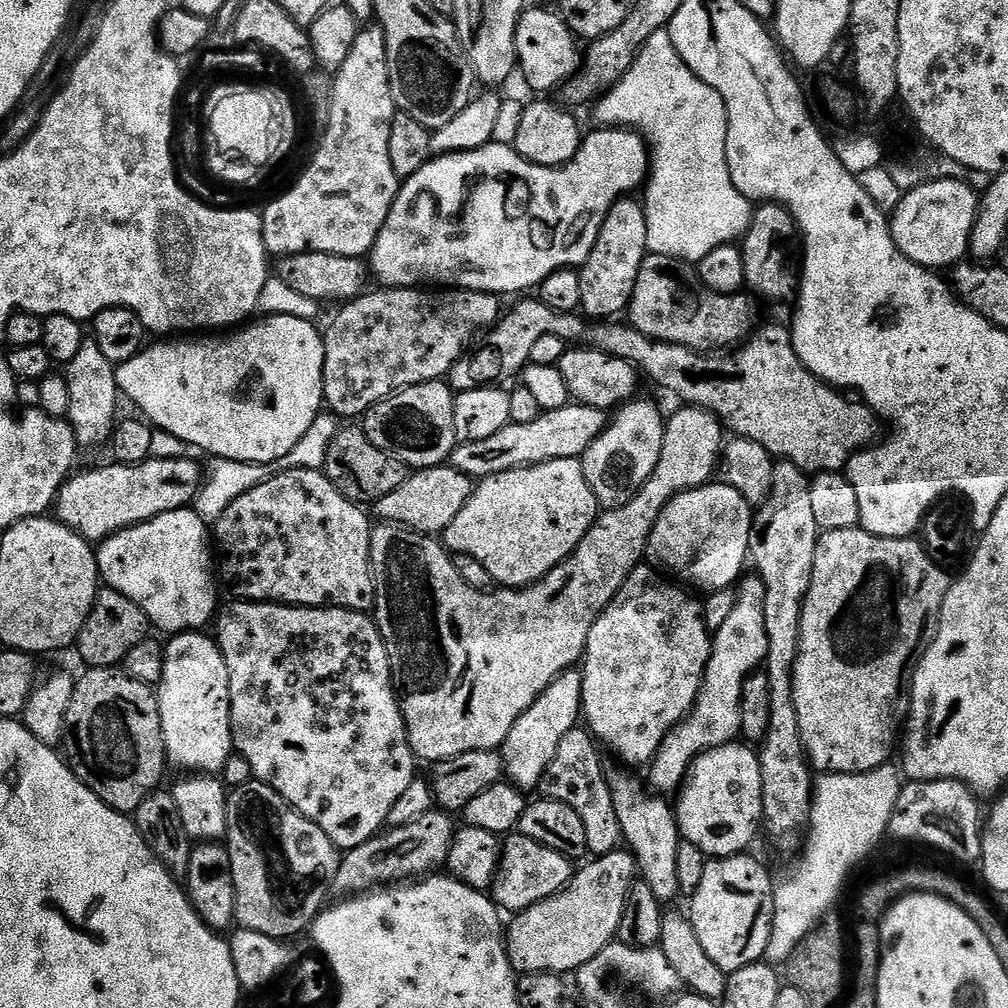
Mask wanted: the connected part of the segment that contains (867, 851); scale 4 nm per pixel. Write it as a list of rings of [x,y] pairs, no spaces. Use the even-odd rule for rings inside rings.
[[[887,763],[869,772],[830,772],[821,775],[815,781],[812,812],[808,815],[806,839],[803,841],[802,851],[795,857],[796,865],[781,880],[779,877],[774,884],[772,933],[766,953],[767,963],[780,966],[790,958],[795,947],[810,934],[824,916],[833,911],[832,903],[839,898],[852,867],[859,860],[866,859],[875,850],[876,843],[880,839],[885,839],[888,823],[894,814],[894,806],[898,802],[898,794],[902,787],[901,773],[897,769],[896,773],[892,767],[891,763]]]

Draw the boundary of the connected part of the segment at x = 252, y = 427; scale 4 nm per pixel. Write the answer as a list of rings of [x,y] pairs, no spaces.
[[[264,316],[264,317],[263,317],[263,318],[259,318],[259,319],[260,319],[260,320],[256,320],[256,319],[253,319],[253,320],[252,320],[252,321],[251,321],[251,322],[248,322],[248,323],[245,323],[245,324],[244,324],[244,325],[243,325],[243,326],[240,326],[240,327],[237,327],[237,328],[236,328],[236,329],[235,329],[235,330],[228,330],[228,331],[225,331],[225,332],[224,332],[224,333],[223,333],[223,334],[200,334],[200,335],[197,335],[197,336],[196,336],[196,337],[195,337],[195,338],[164,338],[164,339],[161,339],[161,340],[164,340],[164,341],[162,341],[162,342],[161,342],[161,344],[152,344],[152,343],[149,343],[149,344],[148,344],[148,345],[147,345],[147,347],[145,347],[145,348],[144,348],[144,349],[143,349],[143,350],[141,350],[141,352],[140,352],[140,353],[139,353],[139,354],[137,354],[137,355],[136,355],[136,356],[135,356],[135,357],[134,357],[134,358],[130,358],[130,359],[129,359],[129,360],[128,360],[128,361],[127,361],[127,362],[126,362],[126,363],[124,363],[124,364],[122,364],[122,365],[119,365],[119,367],[117,367],[117,370],[116,370],[116,385],[117,385],[117,386],[119,386],[119,388],[120,388],[120,391],[121,391],[121,393],[123,393],[123,395],[124,395],[124,396],[125,396],[125,397],[127,397],[127,396],[129,396],[129,398],[130,398],[130,399],[132,399],[132,400],[133,400],[133,402],[134,402],[134,403],[136,403],[136,404],[137,404],[137,406],[138,406],[138,407],[140,407],[140,412],[139,412],[139,415],[140,415],[140,416],[141,416],[141,417],[143,417],[143,419],[145,419],[145,420],[147,420],[147,421],[148,421],[148,423],[149,423],[149,424],[151,424],[151,425],[152,425],[152,427],[153,427],[153,429],[156,429],[156,430],[159,430],[159,431],[161,431],[161,432],[165,432],[165,433],[166,433],[166,434],[174,434],[174,438],[182,438],[182,442],[183,442],[183,443],[184,443],[184,444],[185,444],[185,445],[186,445],[186,446],[187,446],[187,447],[188,447],[188,448],[189,448],[189,449],[192,449],[192,448],[201,448],[201,450],[202,450],[202,451],[204,451],[204,452],[209,452],[209,454],[210,454],[210,455],[209,455],[209,457],[212,457],[212,458],[219,458],[219,459],[221,459],[221,460],[237,460],[237,461],[238,461],[238,462],[250,462],[250,463],[251,463],[251,464],[273,464],[273,462],[274,462],[274,461],[275,461],[275,460],[277,460],[277,459],[278,459],[278,458],[286,458],[286,454],[290,454],[290,450],[294,450],[294,446],[298,446],[298,442],[299,442],[299,441],[300,441],[300,439],[301,439],[301,438],[302,438],[302,434],[306,434],[306,430],[310,430],[310,426],[311,426],[311,425],[312,425],[312,423],[314,423],[314,422],[315,422],[315,420],[316,420],[316,417],[317,417],[317,416],[319,416],[319,415],[321,415],[321,412],[322,412],[322,409],[323,409],[323,408],[324,408],[324,407],[325,407],[325,403],[324,403],[324,338],[323,338],[323,335],[322,335],[322,332],[321,332],[321,329],[319,329],[319,330],[318,330],[318,329],[316,329],[316,328],[315,328],[315,327],[316,327],[316,326],[317,326],[317,325],[316,325],[316,324],[315,324],[315,323],[313,323],[313,321],[310,321],[310,320],[303,320],[303,319],[302,319],[302,318],[290,318],[290,317],[289,317],[289,316]]]

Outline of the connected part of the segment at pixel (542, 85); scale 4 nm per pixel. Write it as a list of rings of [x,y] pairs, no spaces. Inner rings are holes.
[[[525,7],[516,27],[516,63],[519,75],[524,75],[525,82],[536,94],[548,94],[551,88],[559,89],[564,81],[576,75],[576,69],[581,63],[582,56],[579,51],[576,53],[576,43],[577,37],[559,11],[547,12],[544,8]]]

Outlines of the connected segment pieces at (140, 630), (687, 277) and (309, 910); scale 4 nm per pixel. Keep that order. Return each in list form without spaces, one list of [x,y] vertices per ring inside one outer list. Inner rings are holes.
[[[104,586],[97,591],[94,606],[82,626],[74,648],[75,651],[80,651],[80,656],[85,660],[88,668],[116,668],[123,665],[126,654],[130,654],[130,650],[134,650],[134,646],[138,646],[138,642],[145,640],[149,632],[150,625],[143,610],[134,602],[130,602],[130,598],[126,598],[126,594]]]
[[[648,254],[638,272],[633,296],[626,309],[626,316],[629,316],[627,319],[630,321],[631,327],[661,344],[677,344],[695,352],[710,353],[717,350],[732,350],[743,345],[744,341],[749,339],[754,332],[752,323],[756,320],[756,312],[747,298],[749,299],[744,294],[727,296],[711,292],[705,284],[701,284],[700,277],[685,261],[675,260],[669,256]]]
[[[255,778],[228,792],[226,826],[226,847],[236,895],[235,923],[240,928],[254,930],[258,936],[271,936],[273,940],[281,942],[287,941],[287,936],[296,936],[299,932],[307,933],[311,929],[312,921],[326,907],[324,899],[330,896],[329,885],[334,874],[338,874],[341,849],[334,842],[330,842],[326,834],[322,834],[317,824],[296,811],[270,785]],[[272,872],[289,872],[294,879],[300,880],[300,884],[271,884]]]

